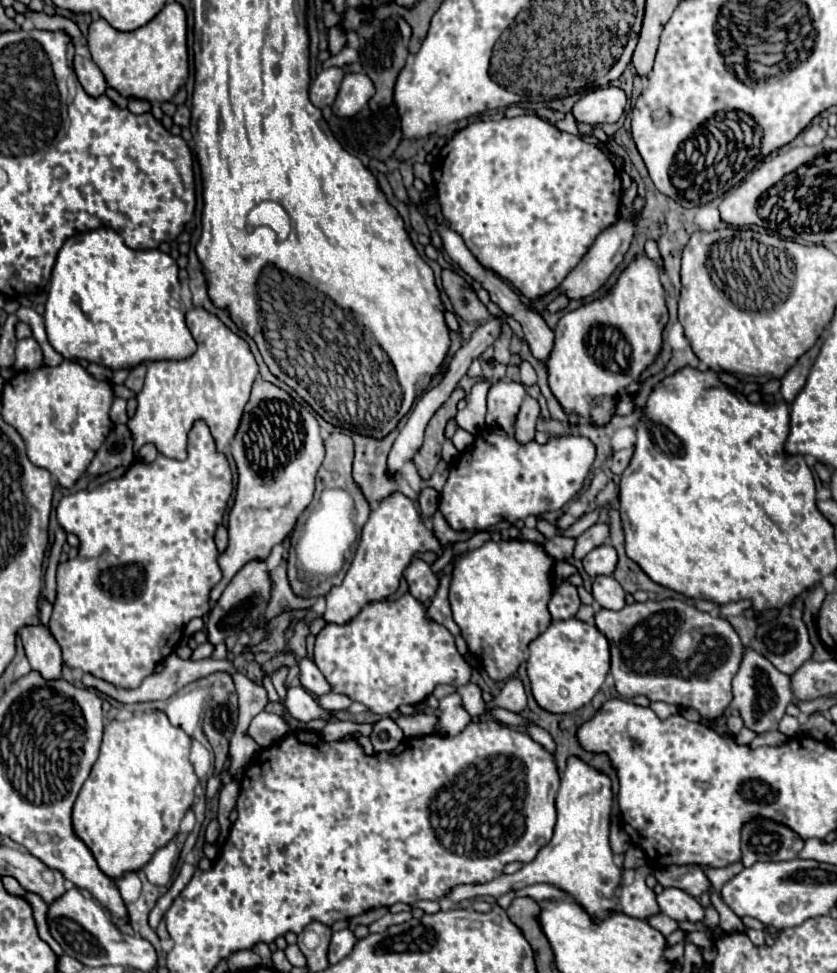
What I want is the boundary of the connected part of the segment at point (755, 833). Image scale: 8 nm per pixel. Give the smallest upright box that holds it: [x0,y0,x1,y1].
[742,817,804,867]

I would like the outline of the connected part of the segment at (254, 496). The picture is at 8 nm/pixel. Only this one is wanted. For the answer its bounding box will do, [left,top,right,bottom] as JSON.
[210,377,324,601]

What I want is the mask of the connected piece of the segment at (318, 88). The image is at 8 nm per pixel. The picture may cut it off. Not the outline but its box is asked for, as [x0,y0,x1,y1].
[309,67,344,107]

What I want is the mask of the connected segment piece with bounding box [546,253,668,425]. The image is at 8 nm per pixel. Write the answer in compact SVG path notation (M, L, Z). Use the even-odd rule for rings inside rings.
M646 253L634 257L604 297L564 313L554 327L554 347L546 361L548 385L564 411L588 413L596 425L608 423L614 415L614 393L634 383L654 361L662 347L667 322L668 310L658 265ZM588 397L596 403L592 411L588 411Z

